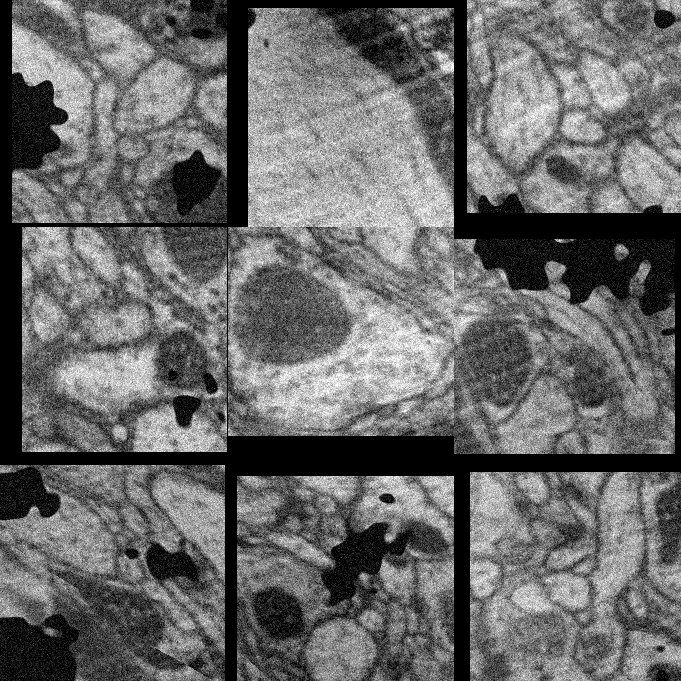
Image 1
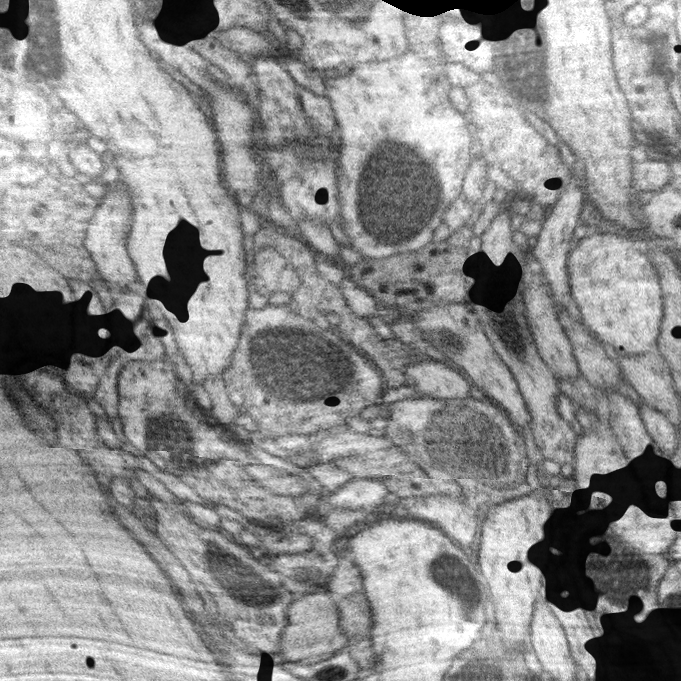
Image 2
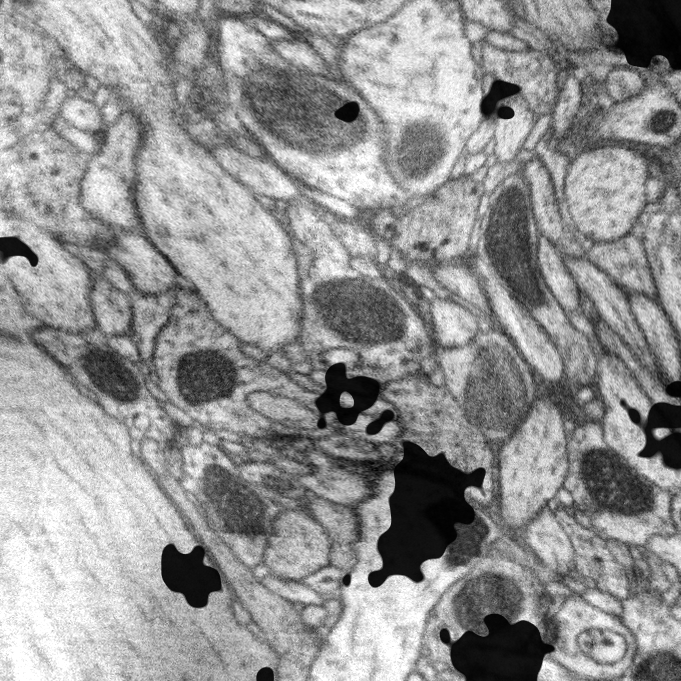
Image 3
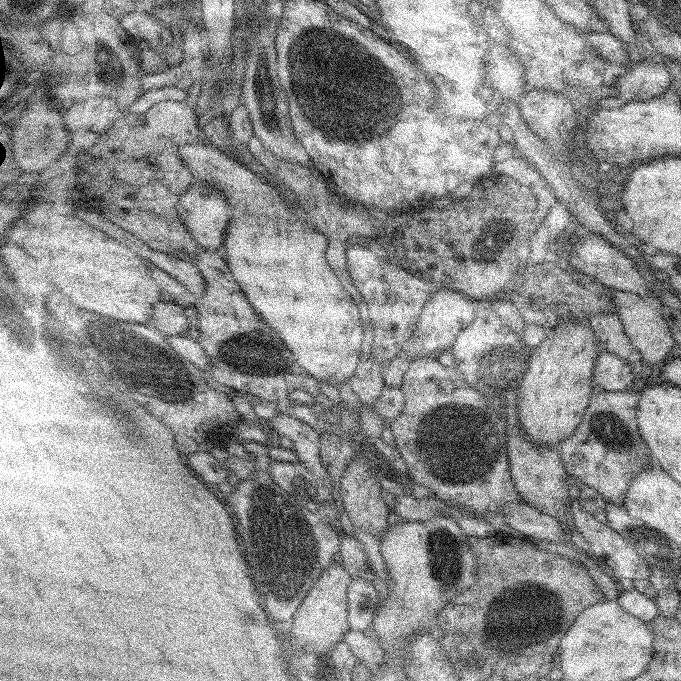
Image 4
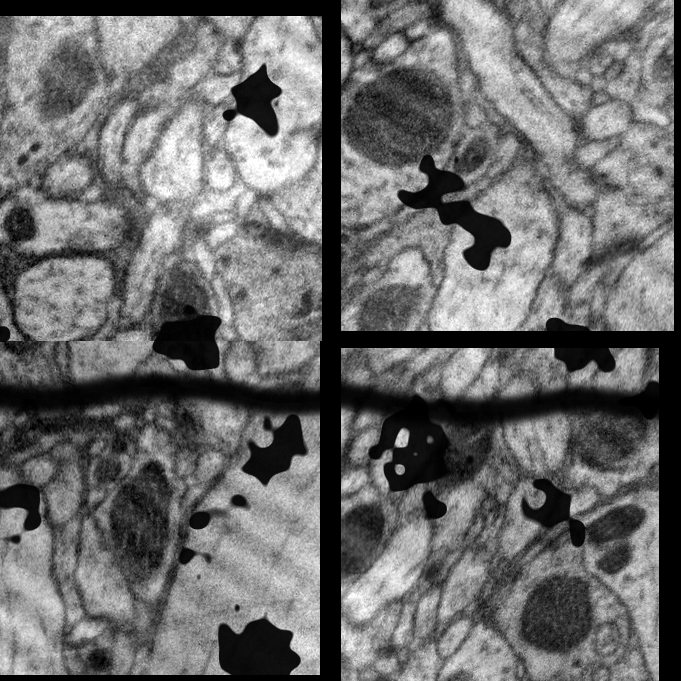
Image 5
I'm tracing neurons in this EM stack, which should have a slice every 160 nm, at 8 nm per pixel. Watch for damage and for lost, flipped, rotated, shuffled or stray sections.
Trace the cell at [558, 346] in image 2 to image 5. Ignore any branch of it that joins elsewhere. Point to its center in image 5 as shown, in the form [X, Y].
[461, 367]

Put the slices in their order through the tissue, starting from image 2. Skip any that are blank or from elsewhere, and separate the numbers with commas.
2, 3, 5, 4, 1

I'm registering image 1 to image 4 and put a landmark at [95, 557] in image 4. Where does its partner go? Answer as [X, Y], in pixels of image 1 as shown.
[350, 159]

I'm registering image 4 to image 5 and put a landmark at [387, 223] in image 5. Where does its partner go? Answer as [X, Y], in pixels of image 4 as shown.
[370, 203]

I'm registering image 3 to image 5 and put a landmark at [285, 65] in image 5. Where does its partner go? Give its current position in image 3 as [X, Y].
[426, 41]

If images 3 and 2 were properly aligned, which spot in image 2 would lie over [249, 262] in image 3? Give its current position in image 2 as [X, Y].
[215, 301]

